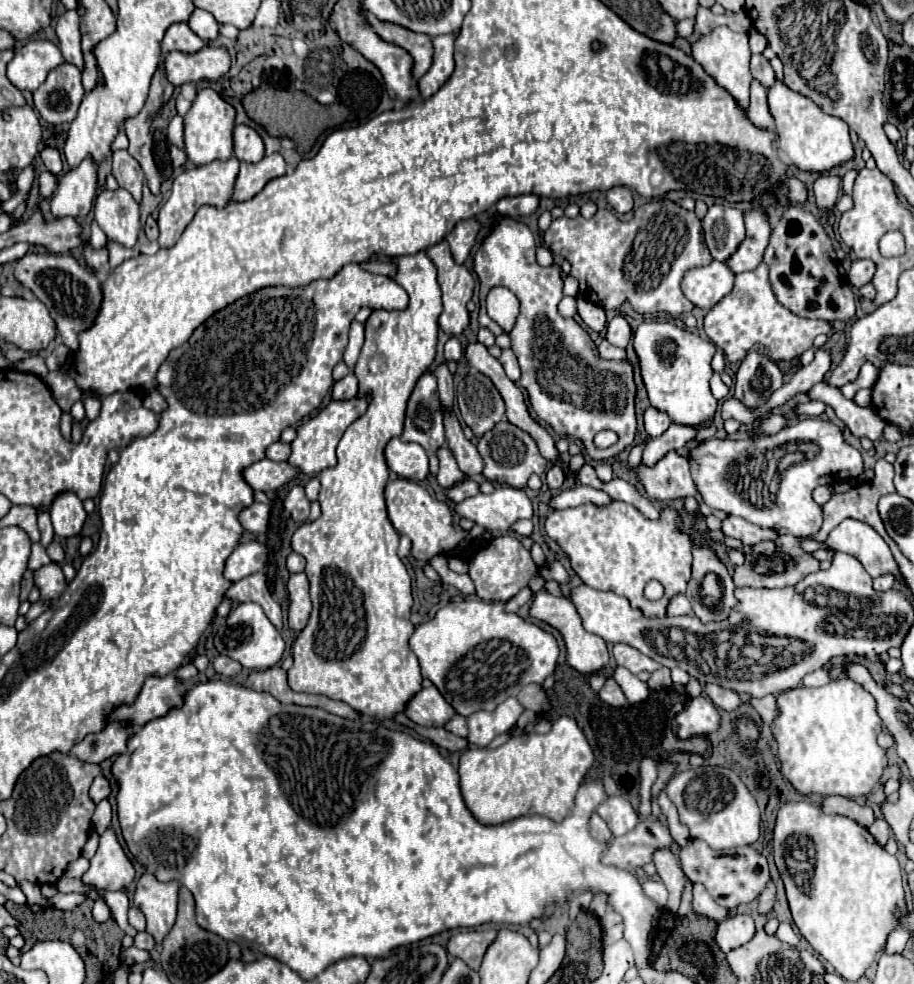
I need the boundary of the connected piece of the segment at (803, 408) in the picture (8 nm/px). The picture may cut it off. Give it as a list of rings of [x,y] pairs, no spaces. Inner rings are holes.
[[[807,401],[797,405],[797,415],[807,415],[807,417],[819,417],[825,411],[825,403],[821,401]]]

